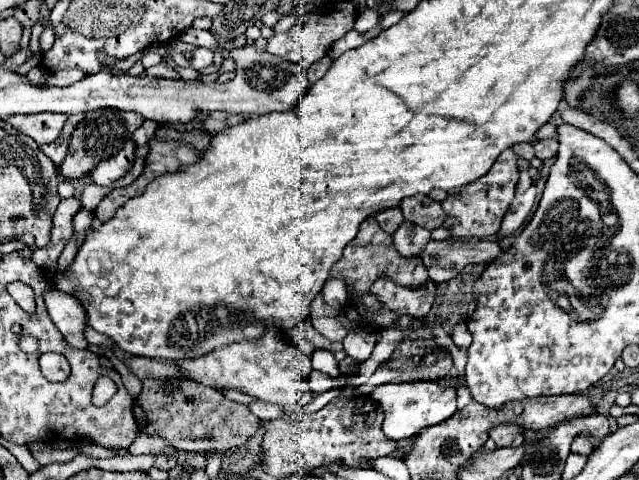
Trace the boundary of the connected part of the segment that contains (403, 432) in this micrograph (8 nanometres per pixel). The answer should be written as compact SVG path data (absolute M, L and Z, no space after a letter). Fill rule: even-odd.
M435 381L381 385L371 395L385 409L385 421L383 421L385 435L395 441L411 439L411 437L419 435L421 429L437 425L437 423L449 419L457 411L455 391L451 387L443 387L441 383L435 383Z

